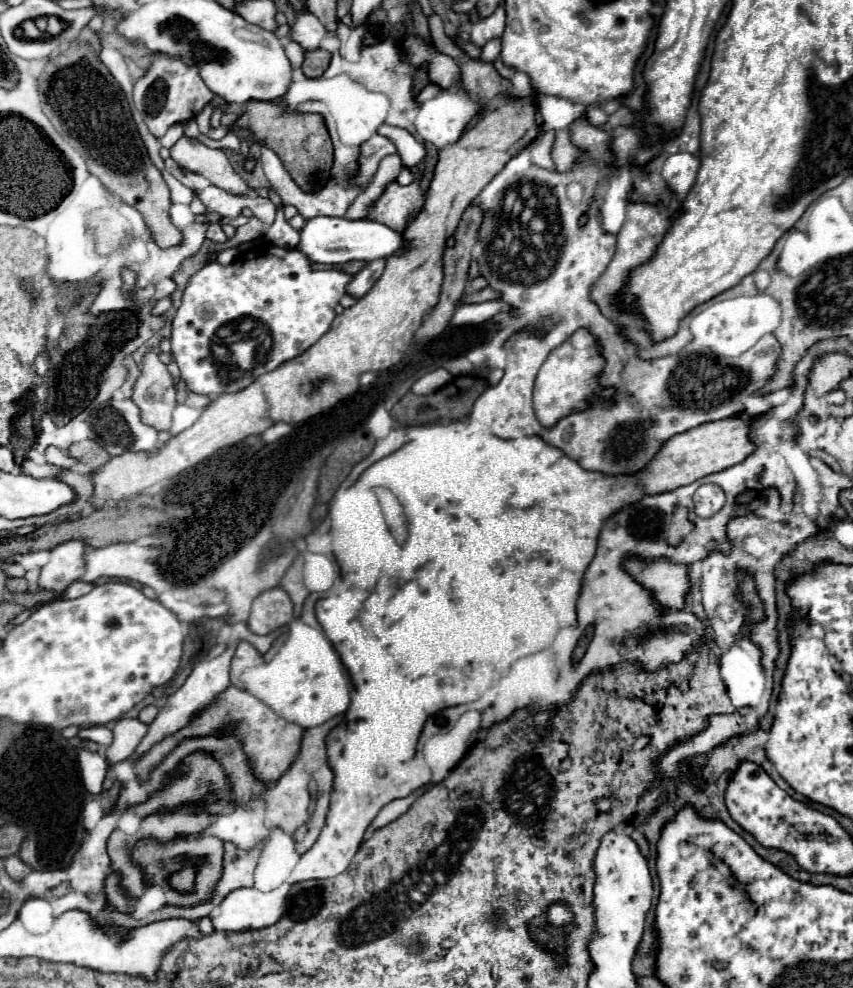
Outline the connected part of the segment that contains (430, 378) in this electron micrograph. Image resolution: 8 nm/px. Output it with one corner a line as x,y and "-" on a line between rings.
444,368
435,369
427,375
423,375
413,387
411,391
417,393
417,395
429,395
437,389
441,389
444,385
453,380
453,376

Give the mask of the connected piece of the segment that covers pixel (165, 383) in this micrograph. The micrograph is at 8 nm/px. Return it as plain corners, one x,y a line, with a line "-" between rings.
155,353
143,361
143,373
133,387
133,401
141,409
141,419
157,431
171,429
171,415
177,407
175,383
167,367

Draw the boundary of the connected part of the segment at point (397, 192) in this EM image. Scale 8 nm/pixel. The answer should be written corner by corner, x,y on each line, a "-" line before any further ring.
419,179
409,187
401,187
391,183
385,193
379,197
375,207
369,213
369,219
389,225
395,231
403,231
407,227
409,213
423,207
423,193
419,187

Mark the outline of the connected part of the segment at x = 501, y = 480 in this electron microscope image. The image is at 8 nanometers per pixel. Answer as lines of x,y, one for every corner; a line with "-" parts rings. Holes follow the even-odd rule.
727,417
721,421
711,421
711,423
703,423
691,431
685,431
681,435
671,437
663,449
657,453
657,457
649,463
649,467
633,477
607,477
601,473
591,473
591,471
583,471
577,461
565,457
557,447
547,445
543,439
539,437
517,437
517,439
499,439
495,435
485,435
485,433
469,433
469,427
465,423
451,423
447,427
435,425
429,427
429,437
421,437
415,441
405,443
399,451
391,453
389,457
383,457
381,461
373,463
363,475
355,475
355,489
353,491
345,491
345,493
357,493
357,501
346,502
346,512
339,515
331,515
331,519
335,521
335,529
333,529
333,553
337,557
337,563
341,567
343,579
341,579
341,593
337,593
335,597
335,589
333,593
319,601
315,611
317,611
317,619
325,631
325,635
329,637
329,641
333,643
335,651
339,653
343,665
347,667
351,681
353,681
353,695
351,695
351,705
345,713
347,717
347,731
341,737
341,747
343,747
343,761
353,761
355,767
359,761
365,761
375,767
381,767
383,759
411,759
415,755
415,747
417,747
417,739
419,733
427,721
427,717
431,717
433,713
447,709
447,707
455,707
461,703
473,703
475,699
479,699
489,687
493,687
507,671
509,667
527,655
533,655
541,649
547,649
557,631
569,625
577,623
577,597
581,593
581,581
585,575
585,569
589,567
589,561
593,561
595,557
595,547
597,547
597,537
601,531
603,521
613,515
615,511
619,511
621,507
641,499
643,493
663,493
663,491
671,491
677,489
681,485
689,485
705,475
723,471
727,467
733,467
741,461
745,461
753,451
755,451
755,443
751,439
751,425
753,425
755,417
-
365,479
365,483
369,483
369,479
377,479
377,485
381,485
381,481
385,481
385,487
391,489
391,493
399,499
399,503
403,505
403,515
405,515
405,523
407,523
407,537
403,543
399,543
393,533
387,527
387,521
383,517
381,505
377,501
375,491
369,493
369,501
365,501
365,493
363,493
363,485
359,485
357,481
-
357,507
371,507
369,513
357,512
-
391,577
399,577
399,585
397,587
389,587
389,579

